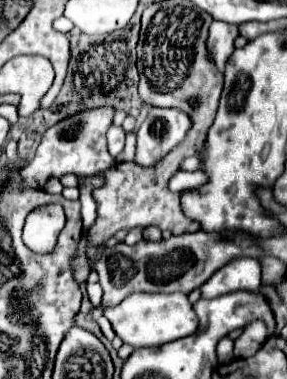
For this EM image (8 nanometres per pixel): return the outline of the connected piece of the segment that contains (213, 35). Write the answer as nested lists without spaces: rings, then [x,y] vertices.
[[[213,20],[211,28],[209,28],[207,48],[209,48],[209,56],[211,56],[213,64],[217,64],[217,68],[221,68],[221,72],[225,68],[225,60],[235,50],[233,42],[237,36],[239,36],[239,32],[237,32],[235,24],[225,24],[225,22]]]

